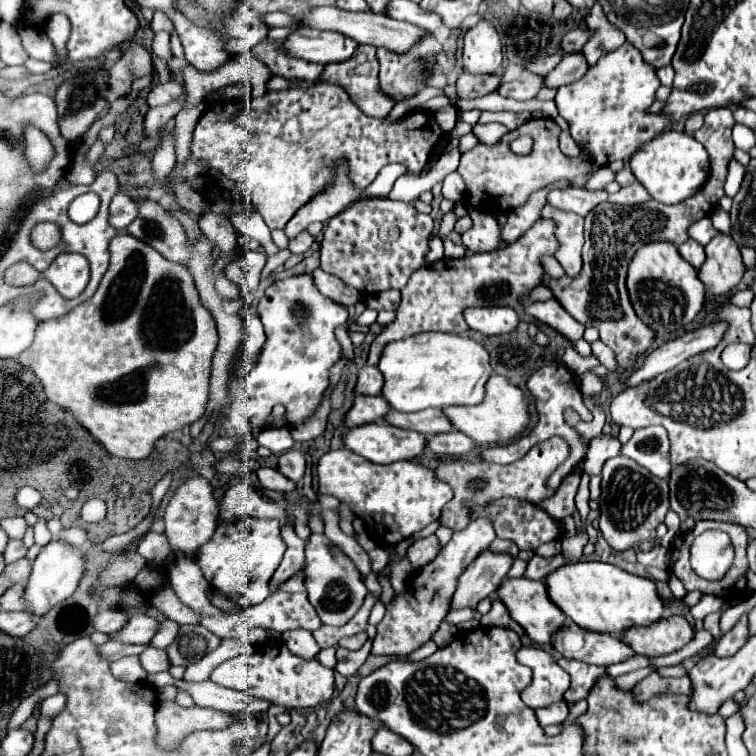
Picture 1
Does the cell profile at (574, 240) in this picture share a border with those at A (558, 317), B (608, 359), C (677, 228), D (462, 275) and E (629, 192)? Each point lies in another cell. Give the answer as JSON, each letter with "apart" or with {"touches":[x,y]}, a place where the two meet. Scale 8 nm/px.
{"A":"apart","B":"apart","C":{"touches":[581,253]},"D":{"touches":[555,232]},"E":"apart"}

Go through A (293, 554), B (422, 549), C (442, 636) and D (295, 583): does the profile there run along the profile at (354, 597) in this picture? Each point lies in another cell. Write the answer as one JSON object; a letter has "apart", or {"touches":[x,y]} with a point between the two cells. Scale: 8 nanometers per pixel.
{"A":{"touches":[304,555]},"B":"apart","C":"apart","D":{"touches":[304,580]}}

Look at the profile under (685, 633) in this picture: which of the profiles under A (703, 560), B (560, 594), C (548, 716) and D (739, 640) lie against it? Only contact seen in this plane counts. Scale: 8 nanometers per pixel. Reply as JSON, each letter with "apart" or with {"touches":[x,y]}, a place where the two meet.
{"A":"apart","B":{"touches":[641,626]},"C":"apart","D":"apart"}

